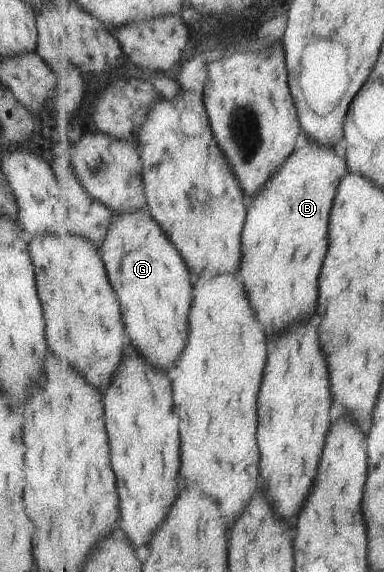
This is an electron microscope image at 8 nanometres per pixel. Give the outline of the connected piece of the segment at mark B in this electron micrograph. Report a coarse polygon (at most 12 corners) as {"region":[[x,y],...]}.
{"region":[[315,141],[248,201],[241,275],[265,333],[315,315],[350,173]]}

